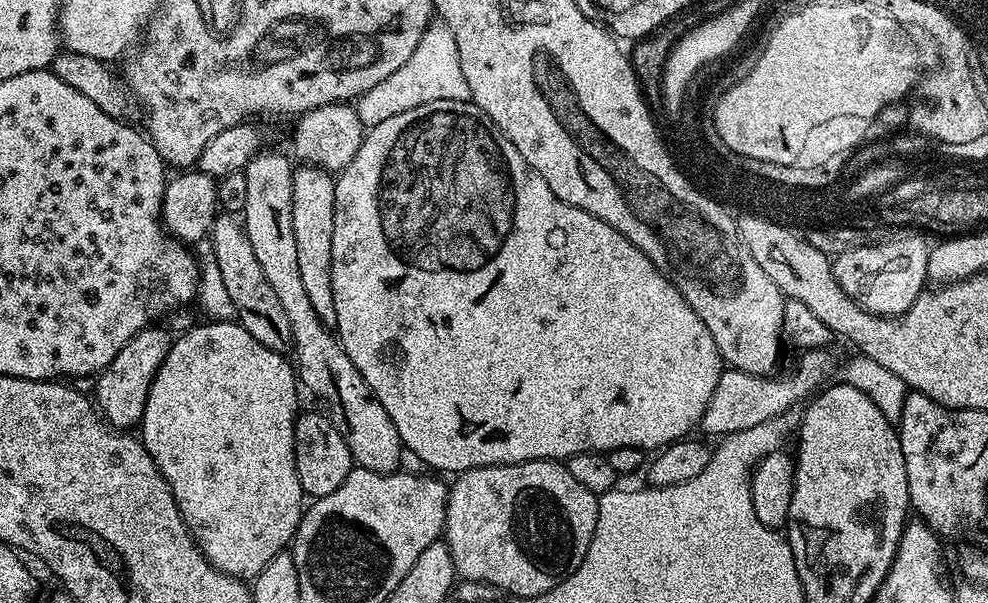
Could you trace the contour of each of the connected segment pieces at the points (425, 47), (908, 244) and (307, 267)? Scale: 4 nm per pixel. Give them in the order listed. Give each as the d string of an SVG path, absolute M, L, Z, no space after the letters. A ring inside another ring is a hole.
M436 18L424 31L422 38L418 38L418 46L414 46L410 59L398 66L390 78L378 82L378 86L359 96L354 107L365 129L369 129L378 126L378 122L394 118L394 114L406 114L406 110L414 110L414 106L426 106L426 102L471 99L470 86L466 86L462 62L458 58L458 42L454 42L450 26Z
M900 236L897 240L884 240L881 244L864 242L848 248L832 260L832 273L854 302L876 316L901 316L925 291L929 283L928 253L930 244L920 236Z
M300 166L292 173L294 182L294 243L298 245L298 271L310 297L314 314L329 330L335 329L334 286L332 285L332 247L334 246L335 179L322 168Z

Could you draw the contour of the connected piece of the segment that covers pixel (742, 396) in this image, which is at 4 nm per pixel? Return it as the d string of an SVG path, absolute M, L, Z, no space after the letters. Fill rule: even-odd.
M822 348L801 351L800 361L785 376L780 376L781 374L755 376L735 370L721 371L718 386L706 406L704 417L700 419L699 431L704 431L705 437L723 438L738 430L750 430L750 426L758 426L758 422L766 422L770 418L783 416L785 412L795 409L797 407L795 404L799 400L807 401L825 383L823 380L831 374L830 353L831 351Z

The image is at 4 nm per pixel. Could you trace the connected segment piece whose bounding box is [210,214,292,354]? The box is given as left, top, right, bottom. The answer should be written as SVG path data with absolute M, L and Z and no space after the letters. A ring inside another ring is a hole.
M232 214L217 215L212 222L210 238L214 242L214 254L218 258L218 267L222 269L226 291L234 302L235 319L248 331L250 338L262 342L266 350L287 353L292 346L292 335L286 310L282 310L270 282L266 282L266 274L262 274L262 265L258 263L258 258L254 258L243 223Z

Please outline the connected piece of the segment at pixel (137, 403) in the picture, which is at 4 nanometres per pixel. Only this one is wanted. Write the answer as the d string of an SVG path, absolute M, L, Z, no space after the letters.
M149 326L134 334L134 338L130 338L130 342L126 342L126 346L118 350L114 362L110 362L110 366L95 377L94 403L100 415L115 428L135 429L144 418L144 407L150 386L166 354L172 349L174 339L173 333L167 327L166 329L160 327L164 326Z

